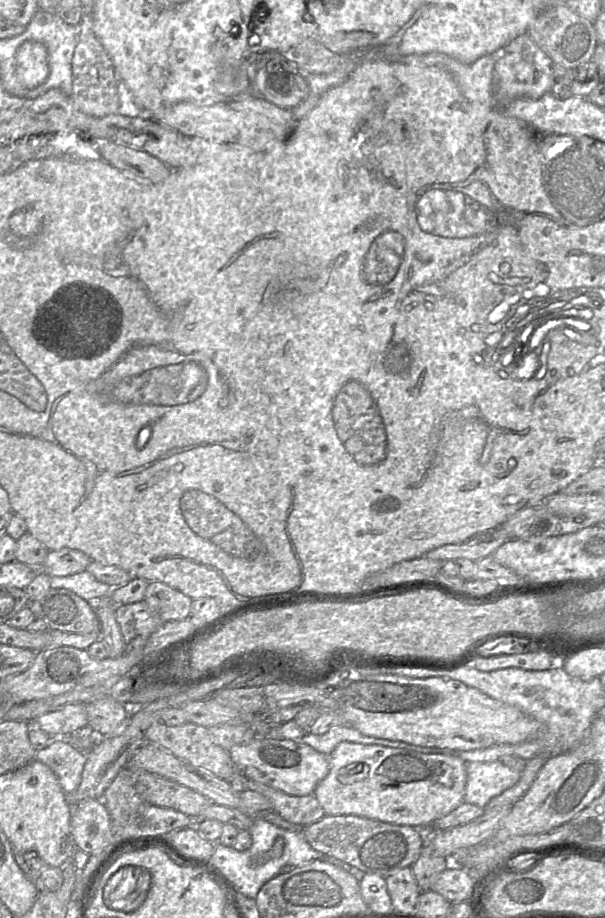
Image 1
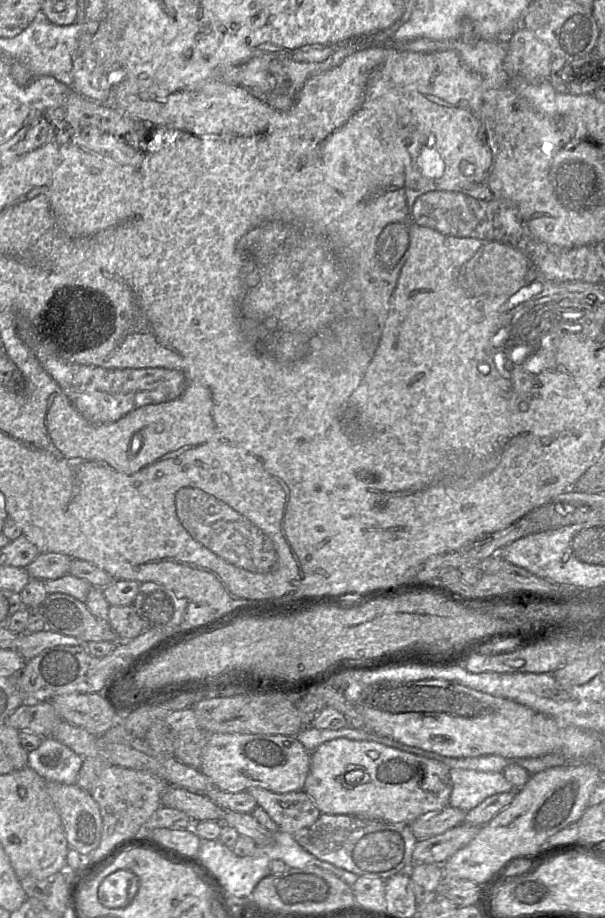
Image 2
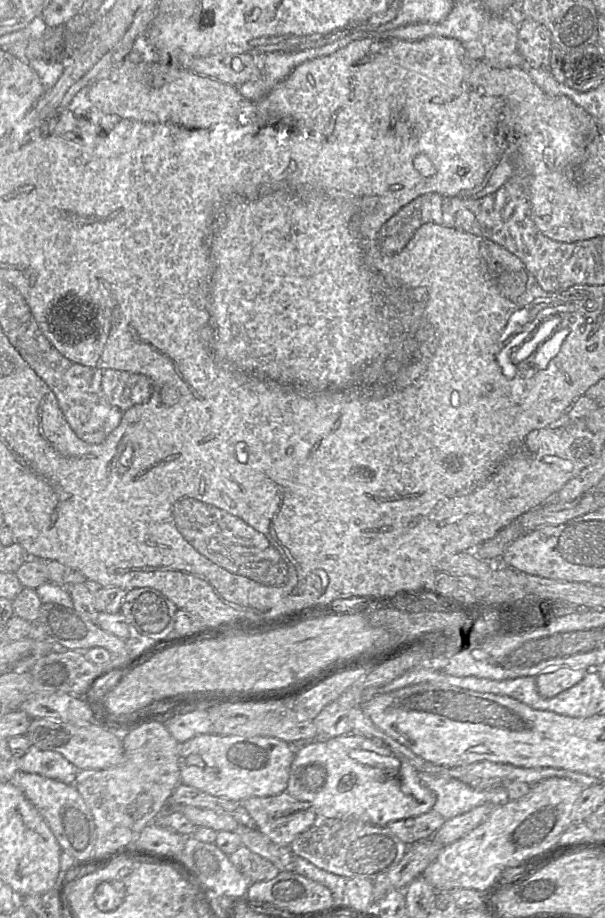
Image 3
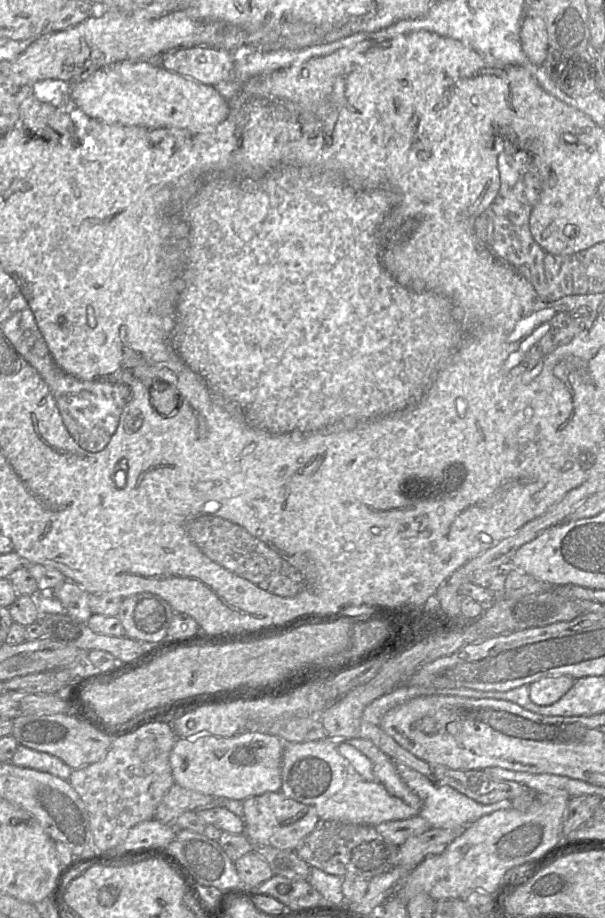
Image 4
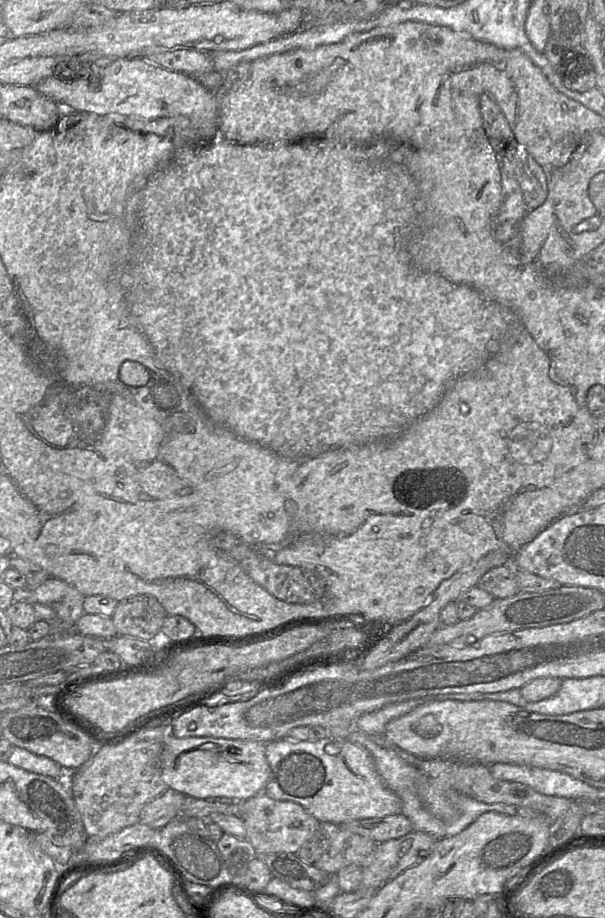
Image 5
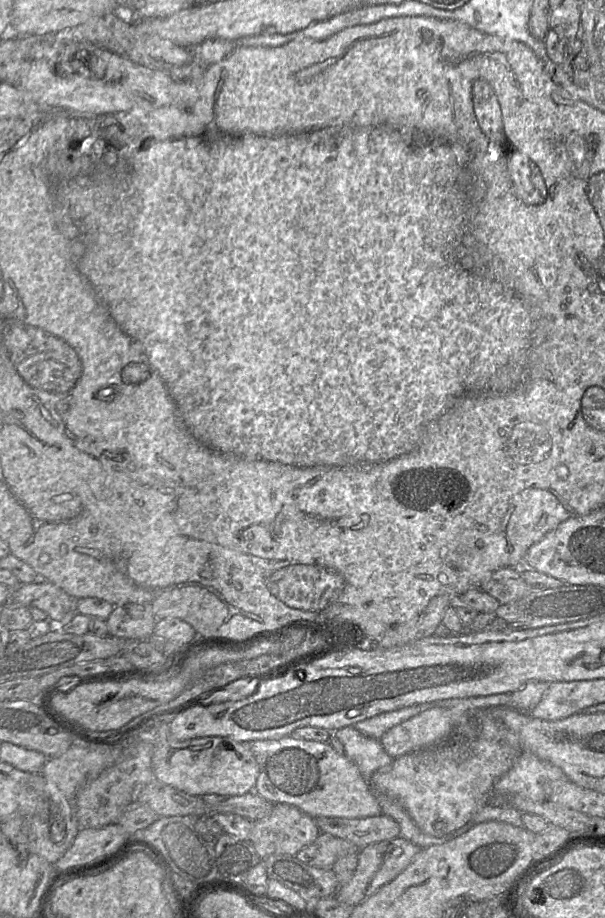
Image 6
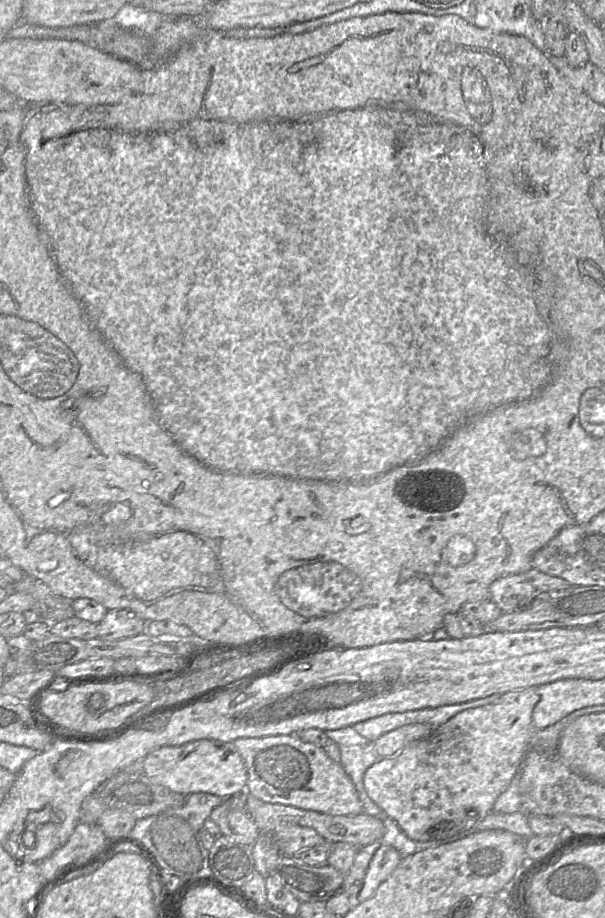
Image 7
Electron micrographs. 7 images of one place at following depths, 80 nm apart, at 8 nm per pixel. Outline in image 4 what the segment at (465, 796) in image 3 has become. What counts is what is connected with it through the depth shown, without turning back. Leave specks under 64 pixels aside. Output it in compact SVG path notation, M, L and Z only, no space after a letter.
M394 762L394 765L404 783L420 798L422 808L419 816L424 818L430 824L431 828L452 829L467 827L486 814L513 808L511 800L501 800L492 804L481 804L449 786L435 785L426 776L400 762Z

